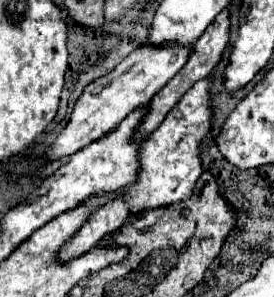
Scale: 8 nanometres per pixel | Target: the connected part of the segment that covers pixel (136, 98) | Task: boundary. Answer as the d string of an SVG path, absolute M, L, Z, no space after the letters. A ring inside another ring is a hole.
M175 43L171 47L139 45L109 75L99 77L85 87L83 95L75 103L75 109L71 113L67 127L61 131L59 139L47 151L45 157L49 161L55 161L65 155L73 155L75 151L89 145L91 141L107 135L107 131L117 127L133 109L149 103L151 95L155 95L155 91L163 89L163 83L167 83L171 79L171 75L175 75L175 71L179 71L179 67L183 67L183 63L187 63L187 51L191 51L191 47L175 47Z

